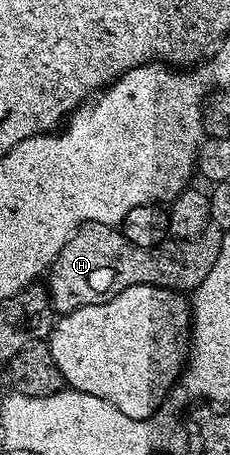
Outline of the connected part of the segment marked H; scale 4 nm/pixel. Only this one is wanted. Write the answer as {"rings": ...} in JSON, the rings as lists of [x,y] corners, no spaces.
{"rings":[[[87,222],[79,225],[47,269],[49,303],[57,314],[73,312],[83,304],[98,304],[131,286],[159,286],[172,292],[192,293],[207,278],[209,264],[169,264],[161,250],[135,246],[112,224]]]}

